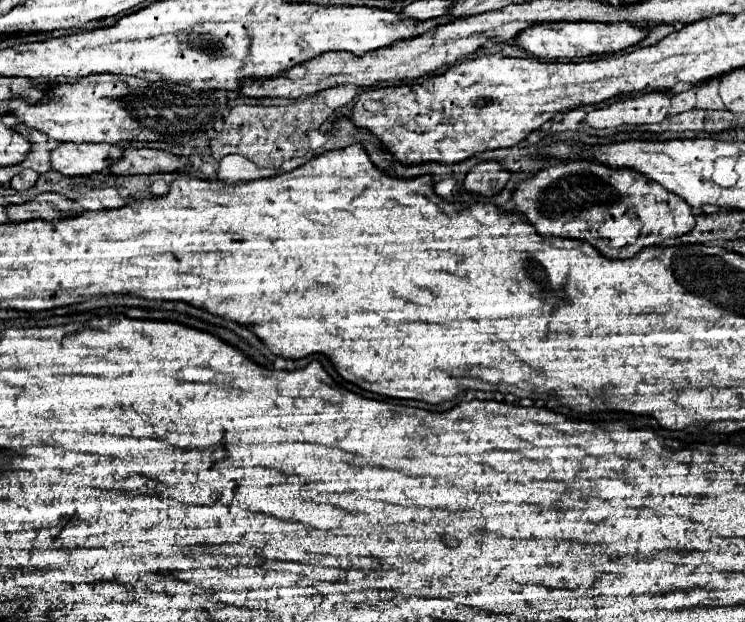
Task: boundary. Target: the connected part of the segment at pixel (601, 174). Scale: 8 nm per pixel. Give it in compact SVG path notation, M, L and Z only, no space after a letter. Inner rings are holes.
M588 160L558 162L548 168L544 166L536 176L516 184L512 200L512 212L522 214L528 222L532 222L532 226L536 226L536 232L544 236L552 236L552 206L556 206L556 214L560 214L560 226L564 226L562 238L584 240L606 258L630 258L650 244L654 246L660 240L688 234L696 224L692 208L680 196L664 190L658 182L652 182L634 170L612 170L604 164ZM632 212L644 224L638 240L632 246L624 246L620 250L610 248L608 242L600 238L598 226L610 216Z

